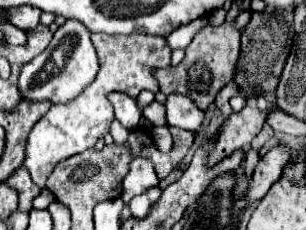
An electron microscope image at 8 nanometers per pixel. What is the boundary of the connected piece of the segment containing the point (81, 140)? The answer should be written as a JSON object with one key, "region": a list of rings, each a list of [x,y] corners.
{"region":[[[92,33],[92,41],[100,61],[96,79],[72,103],[52,105],[50,111],[32,127],[26,139],[26,157],[22,165],[30,171],[32,181],[40,189],[44,189],[44,183],[50,177],[56,163],[94,147],[94,143],[108,133],[110,123],[114,121],[114,109],[106,99],[108,93],[122,91],[130,97],[138,97],[138,93],[144,89],[158,93],[158,81],[154,77],[154,71],[170,67],[172,51],[168,49],[164,37],[146,33],[132,33],[132,35]]]}

